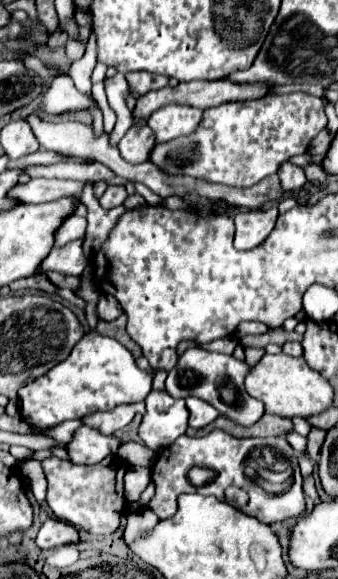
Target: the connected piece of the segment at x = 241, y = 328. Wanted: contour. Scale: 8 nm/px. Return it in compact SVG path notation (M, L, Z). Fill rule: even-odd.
M243 322L243 324L237 326L235 336L237 336L237 338L243 338L243 336L247 336L247 334L263 334L263 332L267 332L267 330L269 330L269 328L267 328L265 324L259 324L259 322Z

